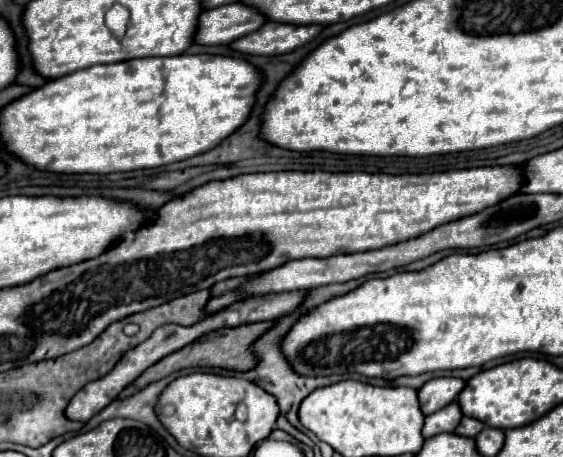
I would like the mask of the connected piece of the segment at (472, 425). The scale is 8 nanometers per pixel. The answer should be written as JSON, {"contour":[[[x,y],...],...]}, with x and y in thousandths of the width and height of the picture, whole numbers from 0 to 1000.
{"contour":[[[822,912],[819,917],[819,926],[812,930],[812,939],[808,939],[808,947],[815,947],[815,952],[826,952],[826,956],[844,956],[854,939],[858,939],[861,930],[854,930],[854,926],[844,926],[840,917],[833,917],[833,912]]]}

